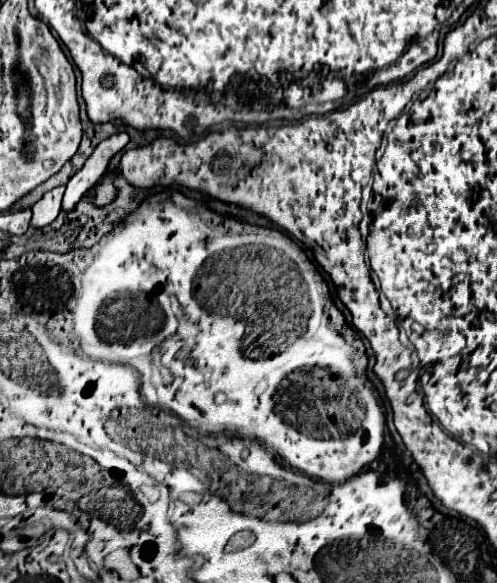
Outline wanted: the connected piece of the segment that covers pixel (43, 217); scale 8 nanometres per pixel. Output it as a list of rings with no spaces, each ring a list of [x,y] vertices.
[[[55,187],[51,191],[47,191],[43,195],[41,201],[37,201],[31,209],[33,209],[33,219],[31,219],[31,225],[33,227],[45,227],[49,223],[53,223],[61,211],[61,199],[63,199],[63,193],[65,193],[65,187]]]

